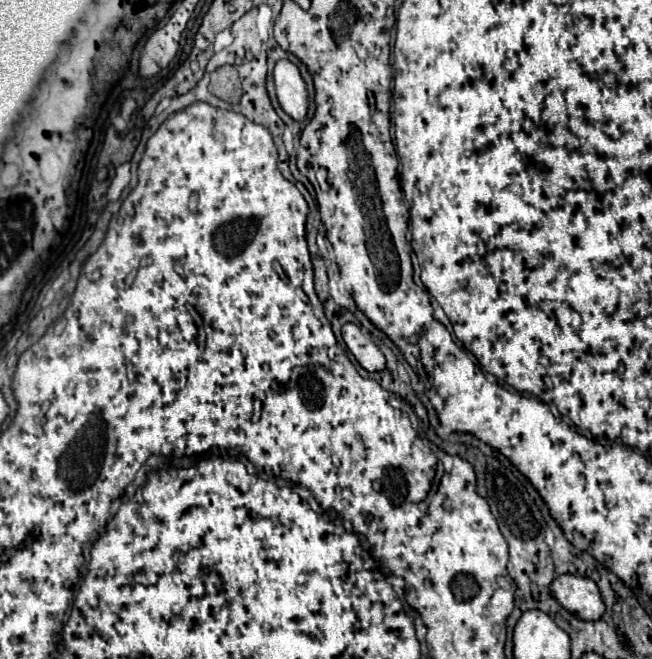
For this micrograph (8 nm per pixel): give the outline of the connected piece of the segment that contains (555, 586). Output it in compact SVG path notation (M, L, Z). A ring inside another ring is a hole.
M560 575L552 581L552 595L558 603L584 621L602 619L606 607L596 583L588 577Z

